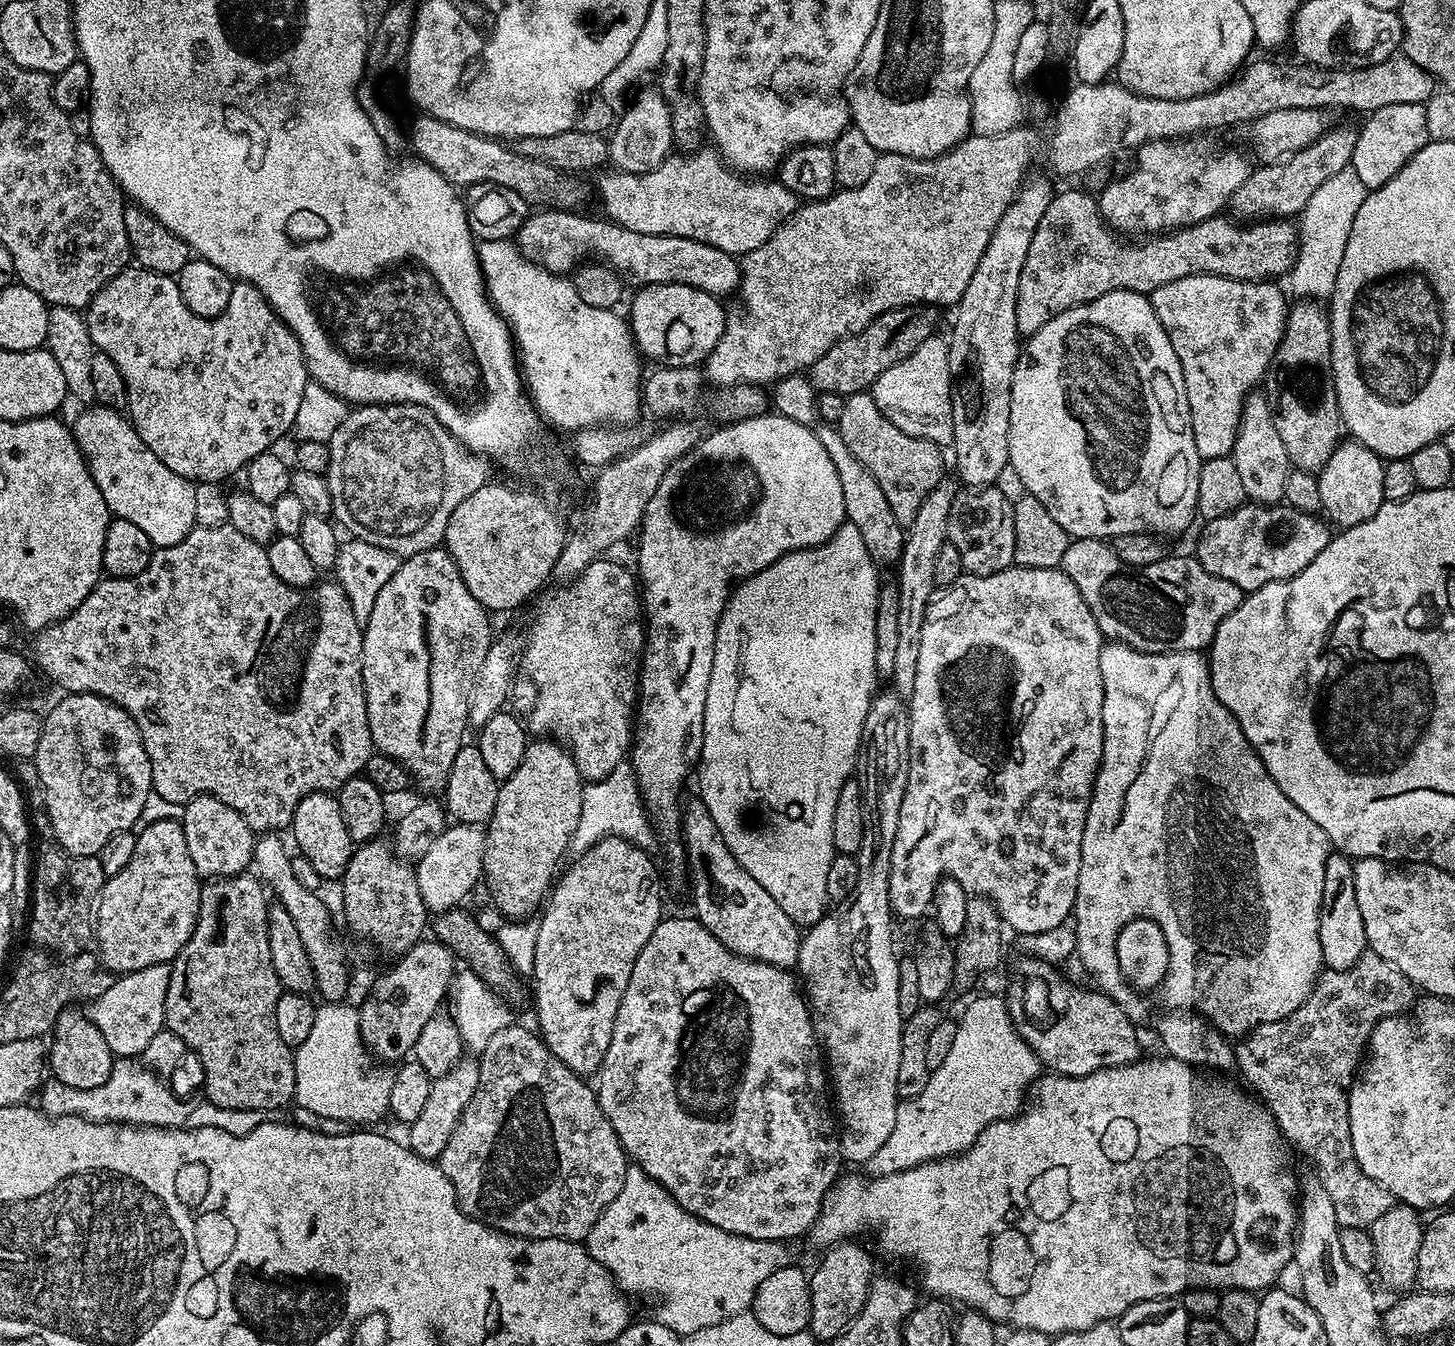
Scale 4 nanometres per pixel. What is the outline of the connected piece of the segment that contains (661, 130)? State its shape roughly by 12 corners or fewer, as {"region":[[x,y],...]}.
{"region":[[655,88],[632,100],[607,137],[618,172],[649,172],[673,151]]}

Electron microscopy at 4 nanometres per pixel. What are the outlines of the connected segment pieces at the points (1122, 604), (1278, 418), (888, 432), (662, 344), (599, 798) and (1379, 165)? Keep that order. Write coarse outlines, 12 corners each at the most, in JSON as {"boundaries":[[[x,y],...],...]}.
{"boundaries":[[[1107,539],[1060,568],[1109,641],[1200,652],[1246,595],[1195,555],[1131,568]],[[1289,307],[1266,377],[1289,465],[1342,440],[1329,313]],[[868,390],[844,397],[842,442],[912,524],[945,449],[898,430]],[[646,284],[626,312],[637,349],[665,368],[703,365],[723,303]],[[631,763],[585,783],[571,851],[608,836],[651,849]],[[1423,104],[1367,113],[1351,168],[1382,186],[1429,144]]]}

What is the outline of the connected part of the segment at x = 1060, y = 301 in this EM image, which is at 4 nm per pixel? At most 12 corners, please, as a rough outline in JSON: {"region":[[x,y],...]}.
{"region":[[1057,191],[1016,299],[1027,338],[1107,292],[1292,271],[1291,219],[1224,214],[1133,242]]}

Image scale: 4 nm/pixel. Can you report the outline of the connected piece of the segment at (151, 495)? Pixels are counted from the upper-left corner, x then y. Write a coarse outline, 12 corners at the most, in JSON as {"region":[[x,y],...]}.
{"region":[[117,409],[71,430],[109,513],[153,547],[197,525],[195,483]]}

